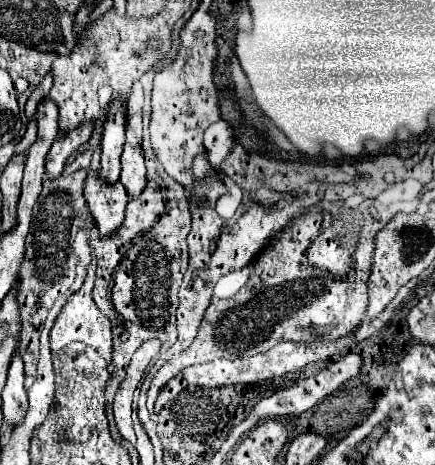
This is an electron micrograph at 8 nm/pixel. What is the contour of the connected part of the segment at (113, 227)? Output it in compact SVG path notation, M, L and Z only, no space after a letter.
M89 173L85 179L85 199L101 235L111 235L119 229L129 201L127 191L119 181L109 183L99 173Z

